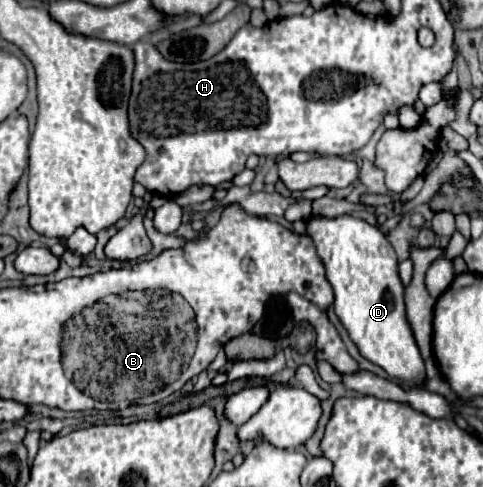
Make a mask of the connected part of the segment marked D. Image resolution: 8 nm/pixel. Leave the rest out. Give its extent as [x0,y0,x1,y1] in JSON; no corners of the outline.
[307,216,425,386]

